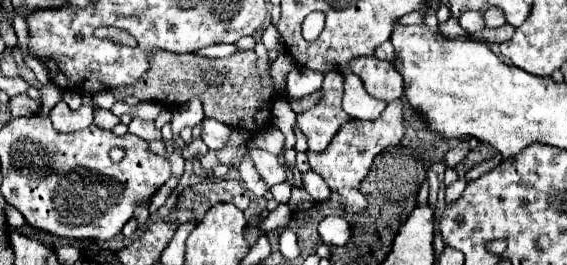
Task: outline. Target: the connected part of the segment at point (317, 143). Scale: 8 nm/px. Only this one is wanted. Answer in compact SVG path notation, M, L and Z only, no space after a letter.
M329 72L321 90L323 100L297 116L297 128L305 134L311 152L323 152L337 134L337 128L351 120L341 108L343 76L339 76L339 72Z

